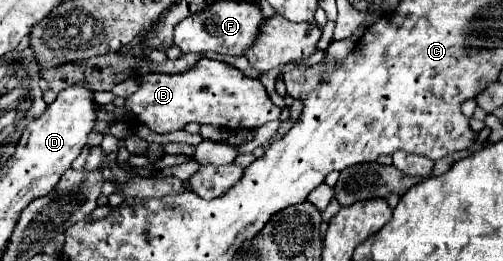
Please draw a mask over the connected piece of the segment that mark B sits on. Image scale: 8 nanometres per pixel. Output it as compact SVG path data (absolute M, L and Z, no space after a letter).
M199 59L191 69L175 75L151 73L139 77L139 89L125 97L131 125L145 125L155 133L171 133L183 129L187 123L217 125L221 129L259 129L261 125L279 119L281 109L273 105L259 79L251 79L233 65Z

